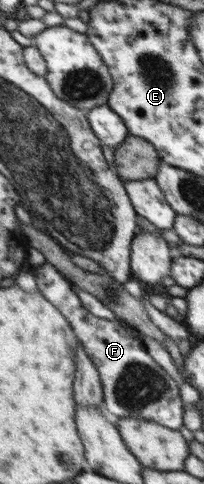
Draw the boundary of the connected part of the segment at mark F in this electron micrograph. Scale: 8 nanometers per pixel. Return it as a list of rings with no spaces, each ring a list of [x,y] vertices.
[[[45,261],[39,268],[32,270],[32,273],[39,293],[66,317],[77,339],[84,345],[85,352],[96,366],[103,387],[105,409],[109,416],[113,419],[149,419],[172,430],[182,427],[185,405],[180,398],[178,381],[172,380],[150,357],[142,335],[125,323],[102,319],[90,313],[82,306],[75,293],[75,286],[49,262]]]

